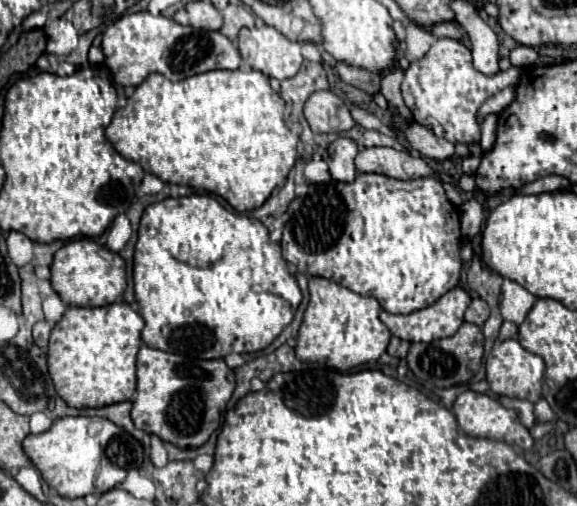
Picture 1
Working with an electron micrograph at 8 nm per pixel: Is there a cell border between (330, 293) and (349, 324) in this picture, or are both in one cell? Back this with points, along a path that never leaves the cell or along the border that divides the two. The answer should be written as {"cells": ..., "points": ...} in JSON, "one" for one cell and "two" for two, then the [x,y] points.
{"cells":"one","points":[[342,299],[353,318]]}

